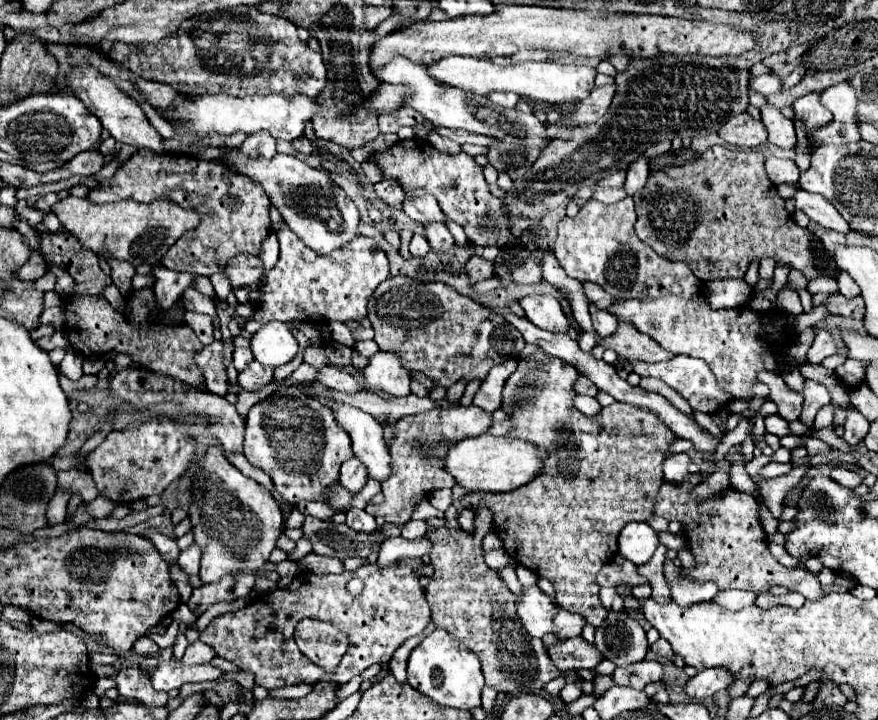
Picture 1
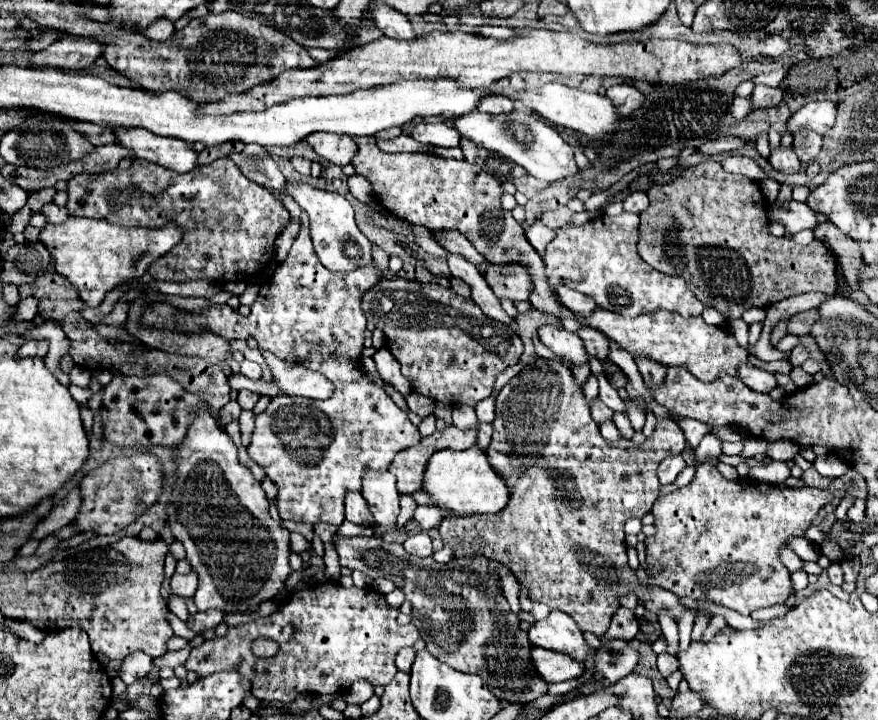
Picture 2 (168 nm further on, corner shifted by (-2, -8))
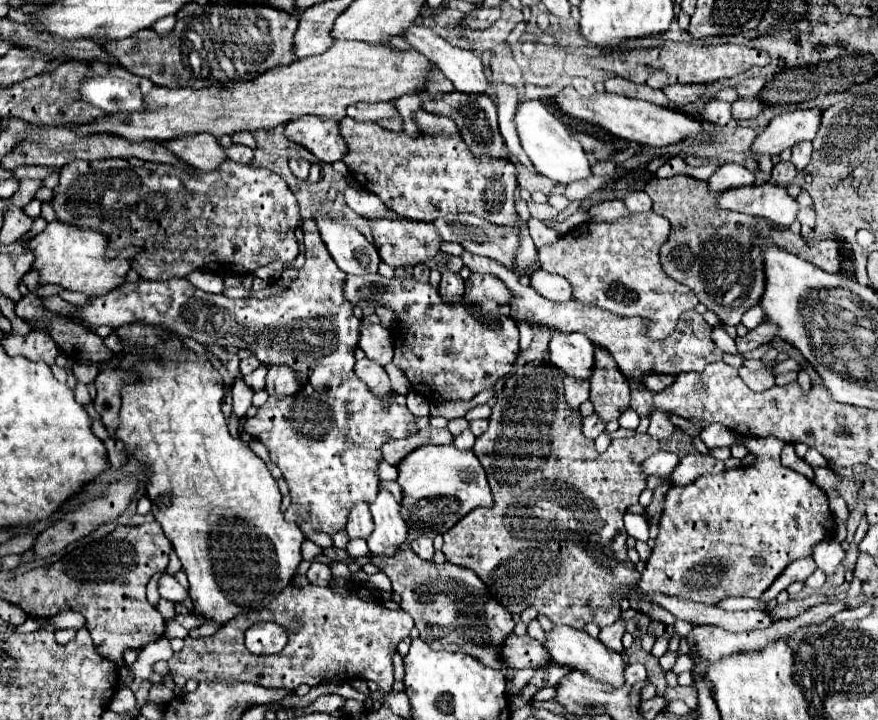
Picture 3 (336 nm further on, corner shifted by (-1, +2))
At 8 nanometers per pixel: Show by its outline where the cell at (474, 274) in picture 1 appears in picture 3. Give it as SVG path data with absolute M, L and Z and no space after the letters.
M450 271L442 273L438 293L444 303L460 303L464 295L464 279L458 273L450 273Z

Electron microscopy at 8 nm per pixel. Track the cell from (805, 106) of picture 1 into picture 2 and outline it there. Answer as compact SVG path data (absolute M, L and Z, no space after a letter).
M803 129L793 133L793 149L801 159L801 163L809 163L813 157L817 157L817 153L821 151L821 141L823 137L815 131Z

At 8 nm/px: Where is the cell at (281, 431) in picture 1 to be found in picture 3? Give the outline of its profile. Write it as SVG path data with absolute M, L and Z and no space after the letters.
M316 221L302 223L304 233L304 249L306 249L306 263L300 269L300 275L288 289L284 289L276 297L268 299L228 299L226 295L206 293L194 287L188 279L172 277L170 281L136 281L136 283L122 283L114 291L102 297L90 297L88 303L76 305L76 315L72 317L82 327L100 327L108 325L116 329L118 325L144 321L148 325L164 325L172 333L180 337L192 337L194 341L202 343L204 347L218 345L218 347L238 347L248 349L252 355L264 361L280 361L280 365L288 365L294 369L302 381L300 389L292 397L284 399L268 399L264 407L258 409L256 417L248 419L244 431L254 435L262 441L272 461L282 469L282 475L290 487L292 503L284 513L286 521L296 523L304 533L320 531L334 535L346 527L350 509L356 503L372 503L378 495L378 475L376 465L382 459L382 443L390 439L406 439L414 435L416 417L408 411L408 407L400 407L394 399L386 405L378 397L374 397L368 387L356 377L354 373L354 349L358 345L358 319L352 313L352 303L346 301L342 291L342 273L326 247L322 245Z

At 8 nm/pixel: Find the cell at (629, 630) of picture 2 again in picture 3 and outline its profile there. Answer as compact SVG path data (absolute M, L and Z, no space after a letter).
M616 621L614 625L608 625L604 629L600 629L600 641L608 647L608 649L614 649L618 653L624 651L622 647L622 635L624 635L624 621Z

